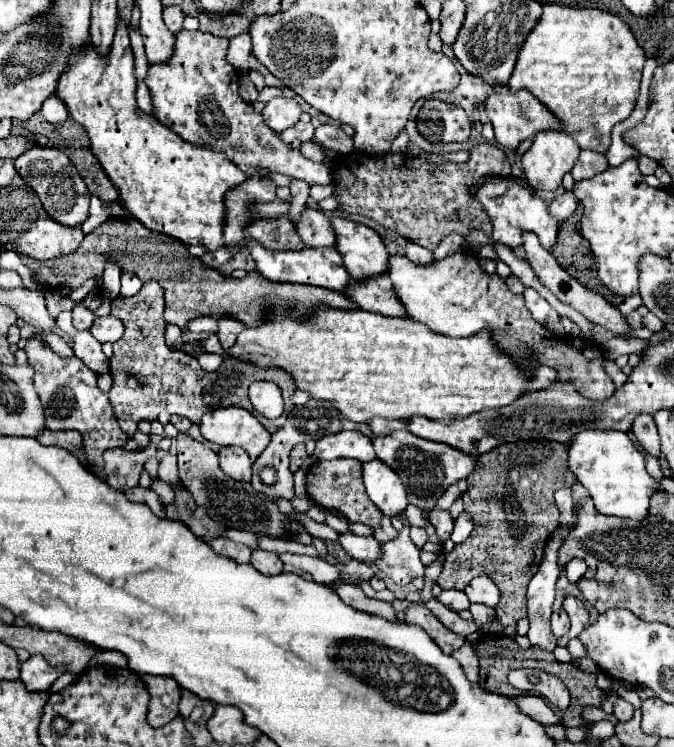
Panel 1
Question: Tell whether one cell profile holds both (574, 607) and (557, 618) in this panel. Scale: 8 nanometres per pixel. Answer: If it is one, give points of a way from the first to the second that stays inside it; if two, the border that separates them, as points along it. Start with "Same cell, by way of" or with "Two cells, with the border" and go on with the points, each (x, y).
Two cells, with the border (558, 639), (561, 639), (563, 636), (565, 636), (565, 634), (568, 634), (568, 631), (570, 630), (569, 615), (565, 612), (565, 610), (562, 609)

